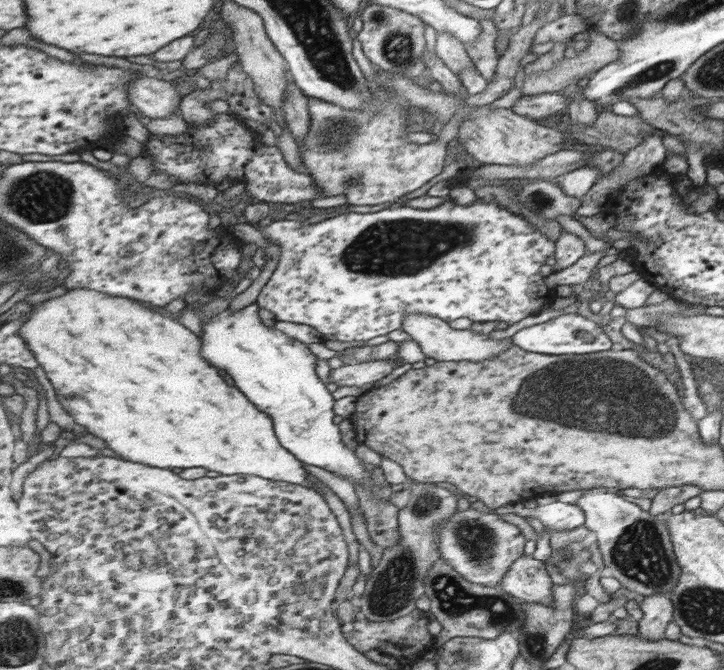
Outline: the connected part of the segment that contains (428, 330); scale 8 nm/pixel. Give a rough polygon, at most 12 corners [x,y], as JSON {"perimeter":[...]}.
{"perimeter":[[428,314],[401,329],[438,362],[484,362],[514,345],[510,337],[453,330]]}

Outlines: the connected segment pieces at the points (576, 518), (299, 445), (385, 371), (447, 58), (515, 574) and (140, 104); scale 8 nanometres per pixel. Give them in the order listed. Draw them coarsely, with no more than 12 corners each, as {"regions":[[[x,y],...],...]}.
{"regions":[[[555,501],[526,511],[549,532],[585,524],[577,504]],[[257,300],[204,322],[231,375],[302,462],[391,503],[342,440],[308,343]],[[394,358],[332,369],[329,382],[361,387],[402,363]],[[437,33],[435,53],[457,75],[476,69],[465,44]],[[525,555],[500,586],[522,602],[551,607],[545,563]],[[138,77],[130,101],[150,118],[170,118],[182,94],[170,81]]]}

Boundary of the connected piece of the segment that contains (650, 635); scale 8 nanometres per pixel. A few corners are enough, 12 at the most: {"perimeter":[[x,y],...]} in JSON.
{"perimeter":[[666,594],[646,597],[637,636],[665,638],[674,607]]}

